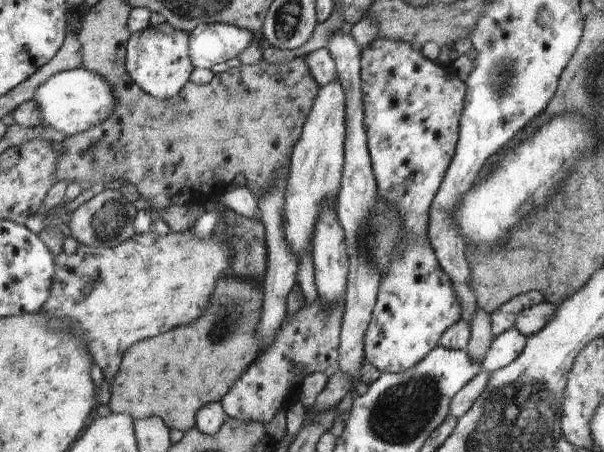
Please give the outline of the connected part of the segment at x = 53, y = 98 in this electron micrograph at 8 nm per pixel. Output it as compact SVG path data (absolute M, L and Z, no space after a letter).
M83 67L52 75L35 92L42 111L43 124L68 136L74 136L104 122L115 110L119 100L113 86L104 76Z

